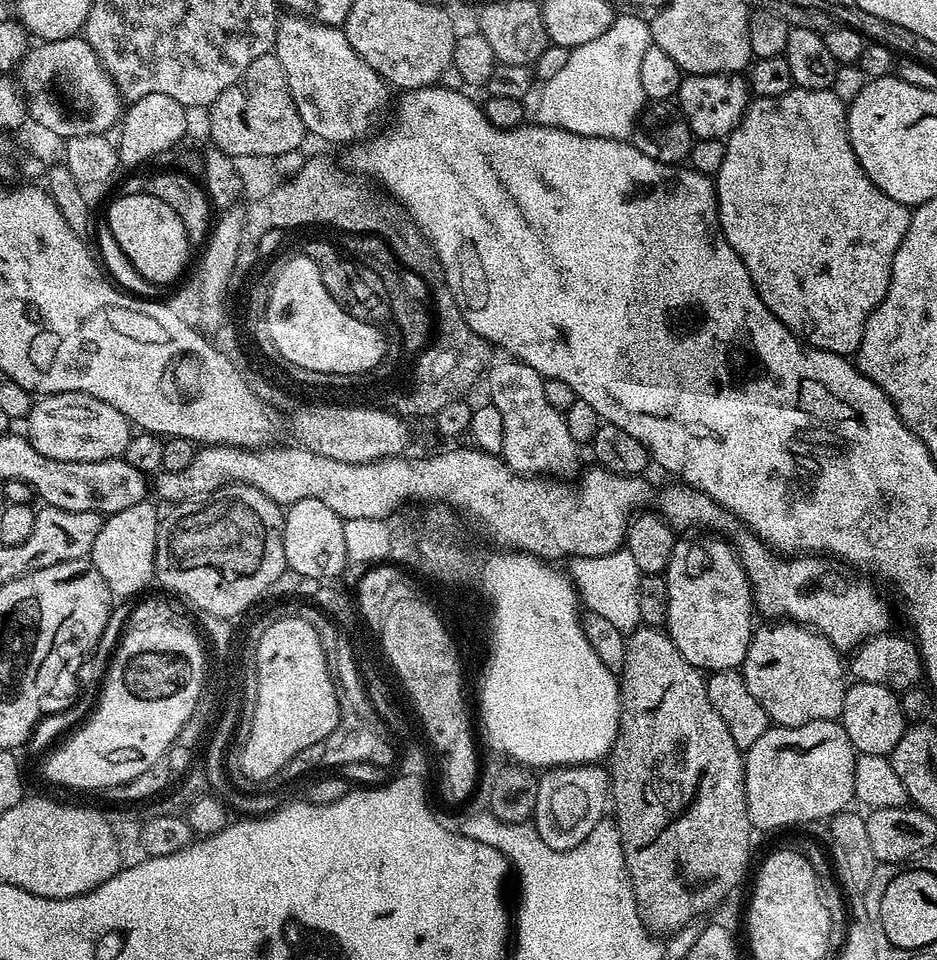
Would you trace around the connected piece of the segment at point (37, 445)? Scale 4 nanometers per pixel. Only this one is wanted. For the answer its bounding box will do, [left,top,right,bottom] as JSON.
[26,392,131,461]

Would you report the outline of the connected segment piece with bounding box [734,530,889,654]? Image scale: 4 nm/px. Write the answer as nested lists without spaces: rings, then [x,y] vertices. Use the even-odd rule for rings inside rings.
[[[740,530],[734,539],[734,551],[752,588],[752,603],[755,611],[764,618],[783,618],[794,624],[803,624],[817,632],[835,646],[841,653],[848,654],[859,648],[863,640],[887,633],[888,604],[859,575],[841,566],[835,559],[820,554],[796,554],[785,558],[769,548],[754,532]]]

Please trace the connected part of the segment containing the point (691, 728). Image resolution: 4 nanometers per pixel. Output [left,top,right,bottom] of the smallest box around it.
[610,626,754,934]

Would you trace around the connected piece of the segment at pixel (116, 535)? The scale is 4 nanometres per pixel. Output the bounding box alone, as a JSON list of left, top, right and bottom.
[90,502,158,597]

